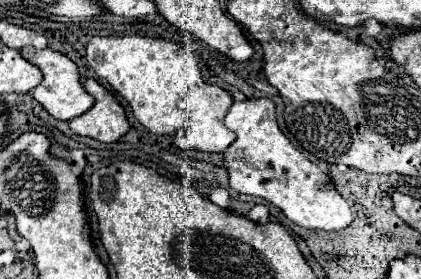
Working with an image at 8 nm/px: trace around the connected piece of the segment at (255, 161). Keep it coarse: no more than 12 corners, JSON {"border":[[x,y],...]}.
{"border":[[268,98],[234,102],[230,188],[312,230],[342,230],[348,202],[280,132]]}

